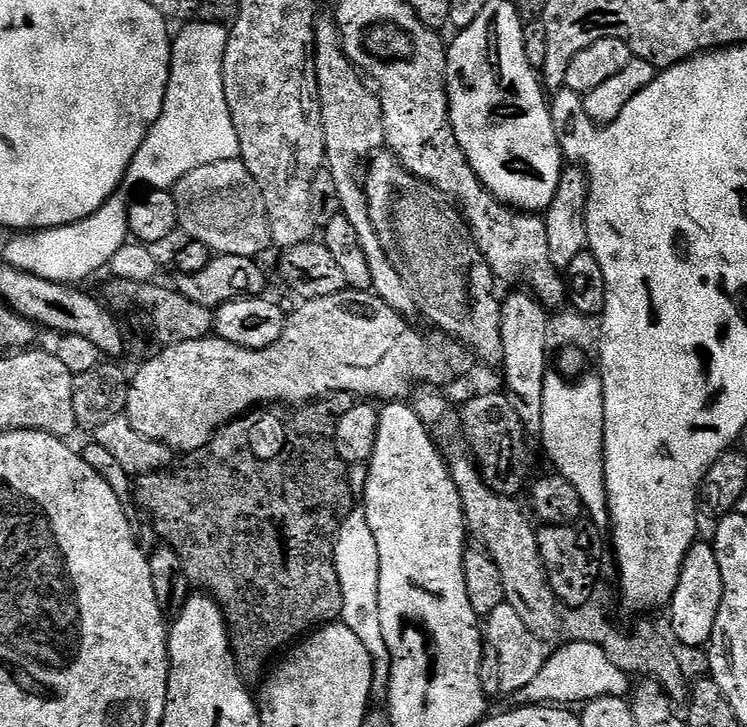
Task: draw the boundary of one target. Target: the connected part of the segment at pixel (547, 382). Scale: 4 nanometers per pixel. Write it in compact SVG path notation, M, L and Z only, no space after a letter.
M552 370L544 379L542 390L542 430L539 443L544 443L544 452L553 464L555 475L566 478L574 490L578 490L578 498L582 498L582 506L587 519L593 528L611 529L612 519L608 509L606 494L606 470L604 469L604 387L599 375L581 375L579 378L565 378L559 371Z

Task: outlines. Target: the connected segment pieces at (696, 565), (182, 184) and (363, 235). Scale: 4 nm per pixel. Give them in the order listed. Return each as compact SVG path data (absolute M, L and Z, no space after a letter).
M698 540L687 551L679 571L678 586L668 604L673 639L682 645L705 647L712 638L714 621L720 616L722 594L722 572L719 569L716 549L711 543Z
M243 160L210 162L210 166L190 170L190 174L176 183L174 195L180 219L179 231L185 232L188 240L202 242L221 256L238 254L256 258L259 252L270 248L272 235L266 202Z
M321 19L316 25L316 81L324 131L326 171L334 174L334 186L338 186L342 215L358 233L358 242L362 245L366 263L370 266L372 291L378 298L382 298L382 302L386 302L386 306L398 310L400 315L415 317L418 309L414 302L414 294L410 294L410 286L406 286L398 270L394 270L374 230L374 224L370 222L368 204L364 201L362 162L385 147L382 106L375 91L366 83L365 77L344 55L344 48L340 44L340 29L331 19Z

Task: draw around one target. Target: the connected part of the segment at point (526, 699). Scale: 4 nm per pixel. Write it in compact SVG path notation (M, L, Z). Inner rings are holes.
M567 641L549 655L547 662L529 685L511 693L510 700L517 707L580 706L598 697L626 698L631 692L631 677L616 668L600 645Z

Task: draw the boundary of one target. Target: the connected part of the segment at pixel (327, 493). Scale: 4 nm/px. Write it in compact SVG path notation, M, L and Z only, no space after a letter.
M337 392L310 404L261 406L219 428L206 446L202 446L185 459L188 461L181 468L147 472L144 476L135 477L135 503L137 505L140 503L148 511L147 519L156 531L157 537L167 547L172 548L174 554L178 554L178 558L182 558L182 567L189 585L211 596L224 611L228 625L228 640L232 643L232 657L236 660L236 669L240 671L240 677L245 685L253 686L252 684L256 683L259 685L265 679L266 669L281 655L279 652L284 647L287 649L295 645L301 638L317 628L323 628L325 624L337 623L344 615L344 595L336 569L336 535L340 532L340 525L352 512L354 501L352 501L352 480L348 477L350 468L334 446L334 434L342 414L346 414L346 410L354 410L357 402L357 397L351 396L349 392Z

